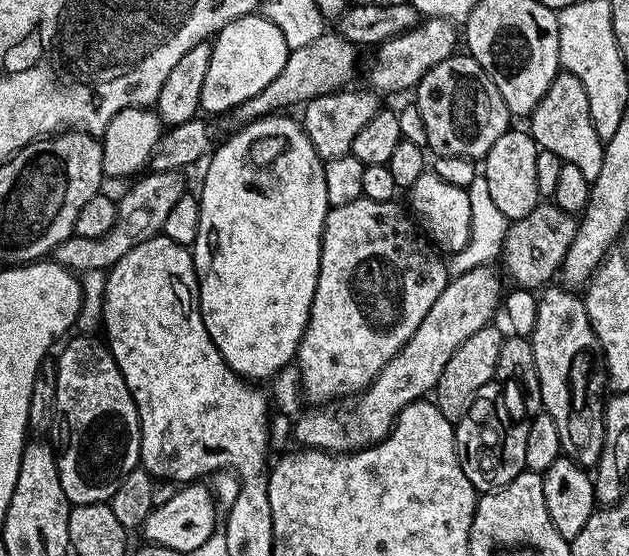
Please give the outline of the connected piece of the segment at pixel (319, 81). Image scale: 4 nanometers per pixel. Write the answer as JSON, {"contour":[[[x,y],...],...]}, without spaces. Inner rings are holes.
{"contour":[[[325,32],[317,40],[313,40],[313,44],[305,44],[305,48],[290,51],[285,60],[285,68],[277,72],[276,78],[266,88],[261,88],[257,96],[249,96],[249,100],[241,100],[241,104],[228,110],[225,115],[226,121],[235,122],[234,124],[255,122],[269,114],[286,111],[286,106],[298,107],[317,96],[332,93],[340,84],[346,83],[343,81],[354,72],[355,53],[356,45],[338,32]]]}

